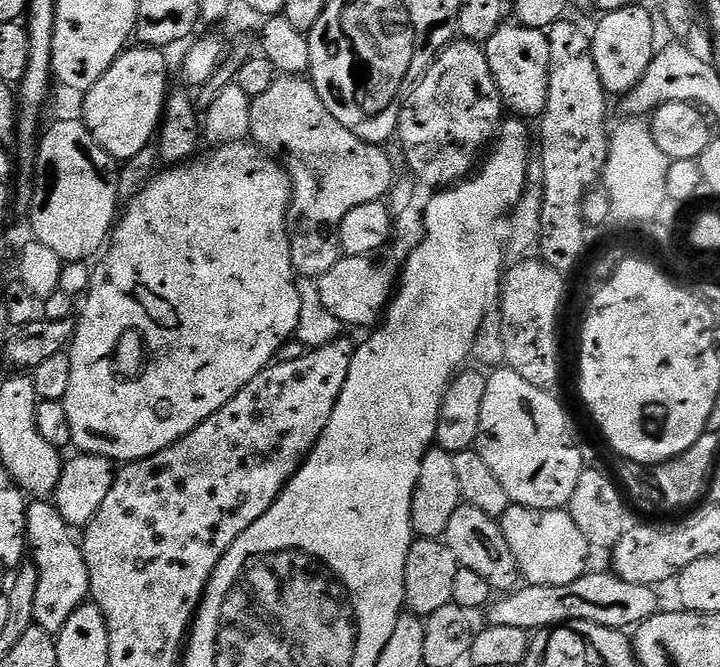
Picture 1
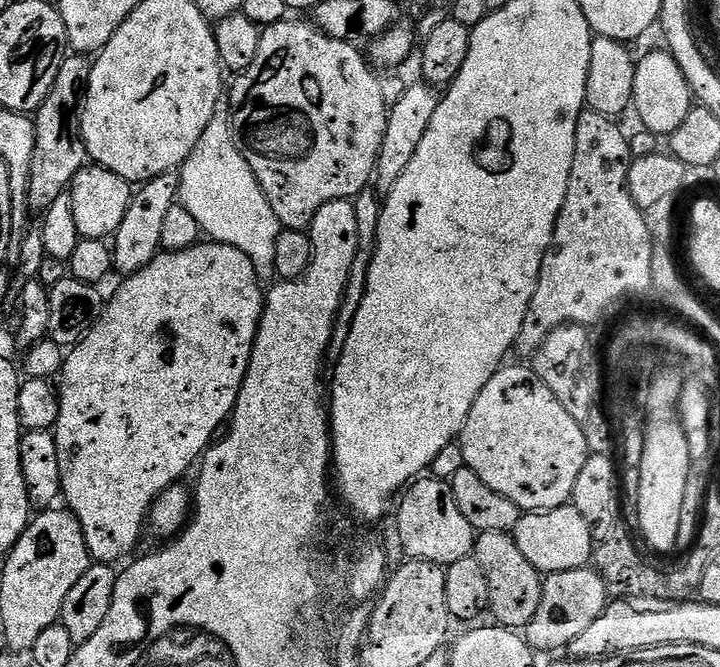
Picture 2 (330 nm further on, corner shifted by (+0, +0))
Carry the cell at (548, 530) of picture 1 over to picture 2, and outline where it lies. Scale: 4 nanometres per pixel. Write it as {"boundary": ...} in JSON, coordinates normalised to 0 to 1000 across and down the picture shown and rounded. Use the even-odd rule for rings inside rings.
{"boundary":[[[793,759],[771,762],[763,768],[729,768],[715,795],[719,825],[731,831],[731,843],[742,847],[753,861],[785,858],[818,850],[825,834],[825,811],[814,777]]]}

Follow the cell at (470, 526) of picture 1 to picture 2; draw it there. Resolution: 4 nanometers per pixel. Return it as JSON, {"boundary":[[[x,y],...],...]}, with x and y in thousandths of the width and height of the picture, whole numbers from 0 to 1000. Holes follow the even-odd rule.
{"boundary":[[[669,798],[661,805],[658,832],[664,849],[675,859],[675,873],[681,879],[681,897],[678,898],[678,918],[685,924],[688,934],[696,942],[713,945],[732,943],[733,934],[747,921],[747,903],[753,903],[753,859],[736,843],[731,843],[731,831],[719,825],[719,813],[710,798]]]}

